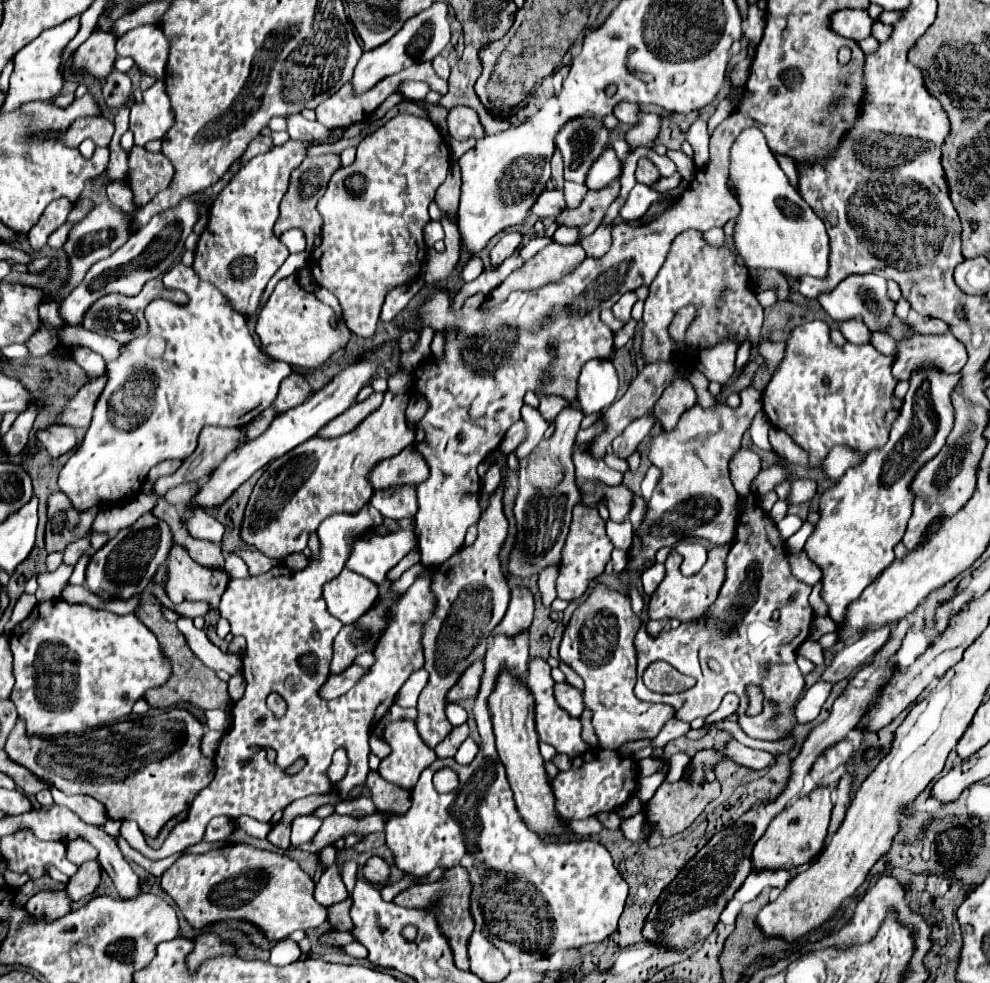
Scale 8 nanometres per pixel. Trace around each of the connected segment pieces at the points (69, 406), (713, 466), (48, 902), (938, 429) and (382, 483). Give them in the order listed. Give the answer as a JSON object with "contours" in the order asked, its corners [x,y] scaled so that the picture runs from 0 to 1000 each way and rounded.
{"contours":[[[[102,384],[98,388],[92,388],[92,390],[84,392],[78,398],[78,402],[72,408],[66,410],[64,418],[58,422],[58,430],[86,438],[90,434],[90,430],[92,430],[92,420],[94,420],[98,404],[102,402],[102,398],[106,394],[106,388],[108,386]]],[[[753,394],[746,406],[748,412],[744,416],[730,410],[718,416],[702,412],[688,424],[680,438],[666,440],[658,447],[656,469],[670,479],[670,485],[654,510],[649,532],[641,538],[631,581],[654,581],[662,571],[662,563],[672,554],[680,556],[688,546],[706,546],[720,554],[732,554],[742,548],[742,536],[746,532],[742,520],[744,499],[736,487],[736,467],[748,455],[748,445],[763,420],[769,418],[769,400]]],[[[66,904],[64,906],[39,906],[27,917],[25,925],[35,933],[41,931],[54,937],[72,927],[72,913],[68,910]]],[[[922,379],[910,422],[904,428],[894,455],[880,459],[868,475],[856,477],[847,491],[829,502],[829,526],[813,552],[813,563],[831,581],[829,607],[843,634],[852,632],[856,613],[864,611],[872,599],[888,587],[888,581],[902,573],[902,558],[910,550],[920,526],[922,504],[918,499],[918,491],[928,475],[951,459],[963,434],[961,400],[967,388],[969,379]]],[[[417,453],[409,455],[399,467],[385,469],[375,481],[377,495],[387,499],[395,495],[407,495],[407,493],[421,495],[427,489],[431,489],[431,471],[417,457]]]]}

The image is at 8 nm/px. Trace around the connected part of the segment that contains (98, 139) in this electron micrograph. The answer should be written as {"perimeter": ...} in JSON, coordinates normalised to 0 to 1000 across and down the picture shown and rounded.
{"perimeter":[[[80,119],[64,137],[68,150],[80,150],[80,141],[92,141],[98,150],[108,150],[114,139],[114,125],[106,119]]]}

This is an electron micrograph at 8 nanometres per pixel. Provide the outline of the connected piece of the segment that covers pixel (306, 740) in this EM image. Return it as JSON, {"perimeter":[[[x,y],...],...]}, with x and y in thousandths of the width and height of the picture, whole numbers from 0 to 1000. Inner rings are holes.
{"perimeter":[[[320,567],[314,571],[314,575],[306,581],[294,581],[286,575],[280,575],[272,579],[270,583],[262,587],[249,587],[249,589],[235,589],[229,597],[229,601],[223,607],[221,624],[223,628],[231,630],[233,634],[233,644],[235,646],[245,646],[249,652],[247,664],[245,664],[245,689],[249,693],[249,701],[243,713],[235,717],[235,740],[229,748],[225,748],[217,776],[217,792],[211,797],[209,803],[205,803],[193,817],[191,829],[187,835],[179,837],[179,841],[173,845],[169,856],[161,866],[157,866],[157,874],[167,874],[171,870],[177,870],[181,866],[189,864],[192,860],[197,860],[205,854],[207,841],[215,831],[226,829],[237,834],[243,829],[248,829],[270,837],[278,829],[278,825],[286,823],[288,819],[296,817],[298,813],[316,809],[316,807],[332,807],[334,799],[330,792],[330,780],[334,778],[334,768],[346,760],[353,768],[353,784],[341,797],[341,803],[345,815],[352,814],[352,808],[361,799],[367,799],[373,786],[373,746],[375,740],[381,738],[381,733],[393,723],[393,719],[399,713],[401,703],[405,697],[411,693],[411,689],[427,679],[427,658],[425,658],[425,648],[427,648],[427,638],[429,632],[437,626],[437,601],[435,601],[435,585],[425,585],[403,609],[399,617],[399,630],[393,632],[391,642],[383,650],[381,658],[377,660],[381,672],[373,681],[373,685],[348,707],[336,713],[324,711],[320,705],[324,697],[332,689],[332,674],[336,666],[336,650],[346,638],[342,630],[338,630],[328,615],[326,609],[326,595],[342,585],[342,577],[338,573],[326,573],[326,567]],[[272,703],[284,705],[290,713],[290,725],[286,731],[278,731],[274,723],[268,717],[268,709]],[[300,772],[308,772],[310,778],[298,786],[292,788],[288,786],[290,780],[294,780]]]}

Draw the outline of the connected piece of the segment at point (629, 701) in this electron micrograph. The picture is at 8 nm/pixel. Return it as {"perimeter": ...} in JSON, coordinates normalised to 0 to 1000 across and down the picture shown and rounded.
{"perimeter":[[[603,595],[589,615],[585,615],[571,638],[567,652],[567,672],[591,693],[591,719],[599,723],[599,740],[607,762],[625,762],[633,754],[662,752],[672,733],[682,723],[670,715],[652,715],[641,709],[641,658],[639,650],[647,630],[637,622],[637,609],[627,601]]]}

